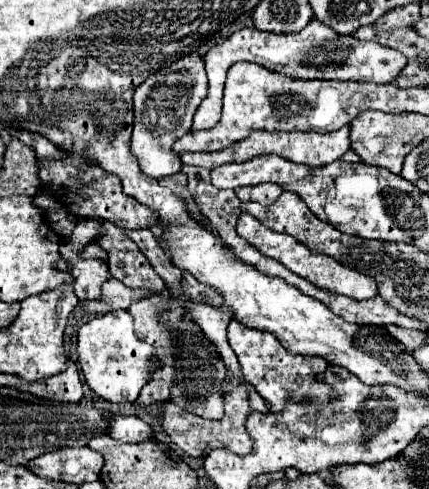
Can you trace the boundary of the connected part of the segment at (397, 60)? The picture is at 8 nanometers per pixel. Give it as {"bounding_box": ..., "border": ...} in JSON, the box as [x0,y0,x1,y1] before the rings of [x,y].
{"bounding_box":[191,19,405,129],"border":[[[311,19],[311,23],[299,33],[269,33],[259,29],[239,29],[223,43],[211,47],[205,55],[205,69],[209,77],[209,93],[199,105],[191,129],[209,129],[221,117],[221,97],[225,75],[229,67],[237,61],[251,61],[265,65],[267,69],[285,73],[297,79],[337,79],[337,81],[369,81],[369,83],[389,83],[395,81],[405,69],[405,55],[397,49],[377,45],[373,41],[361,41],[353,35],[337,35],[321,21]]]}

